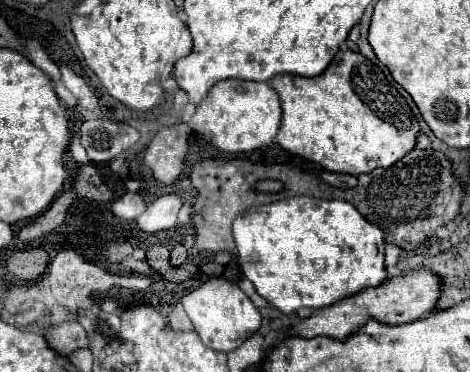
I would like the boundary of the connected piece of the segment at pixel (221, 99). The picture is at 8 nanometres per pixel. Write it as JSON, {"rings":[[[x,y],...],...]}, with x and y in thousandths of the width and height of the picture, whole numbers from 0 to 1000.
{"rings":[[[477,212],[464,218],[443,255],[417,282],[404,341],[430,358],[451,390],[477,411],[519,411],[570,390],[596,341],[596,266],[587,245],[562,218]]]}

